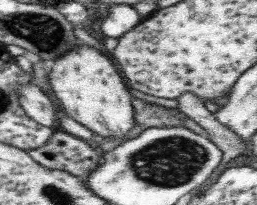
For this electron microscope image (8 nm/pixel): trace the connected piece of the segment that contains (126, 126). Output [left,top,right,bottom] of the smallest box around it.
[47,44,134,144]

